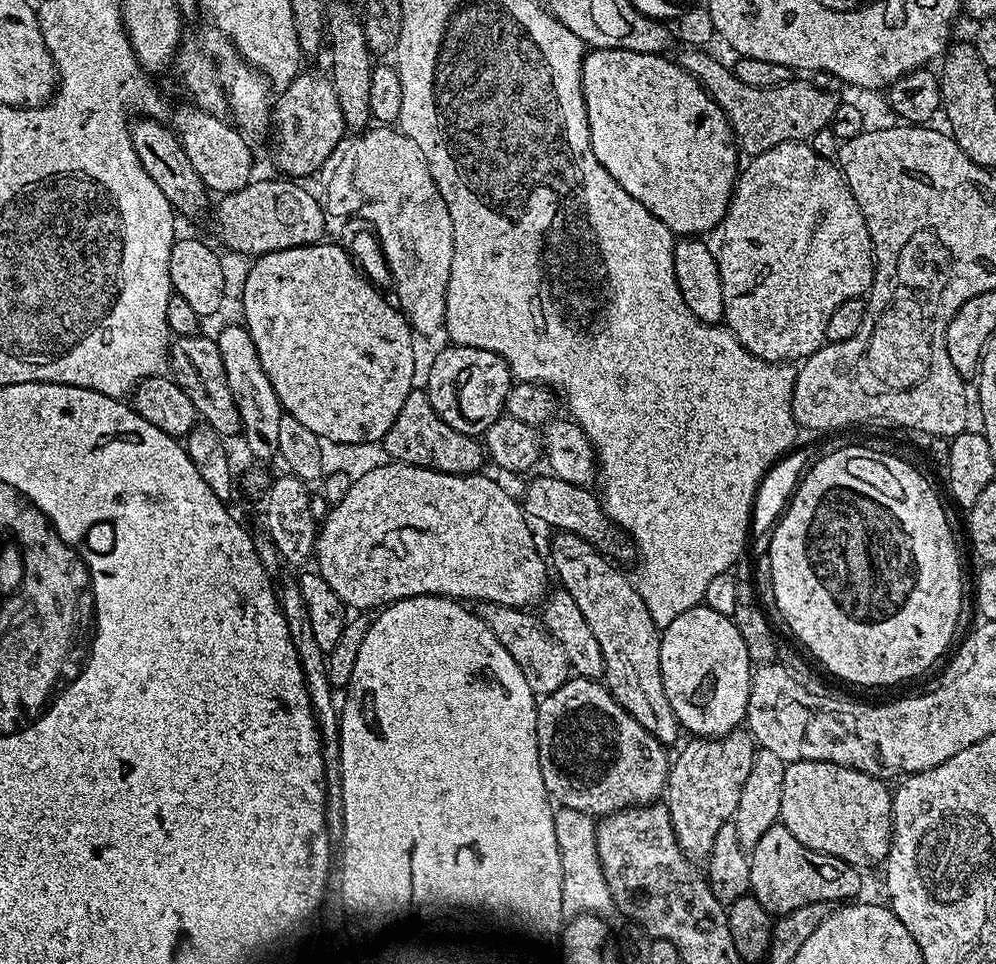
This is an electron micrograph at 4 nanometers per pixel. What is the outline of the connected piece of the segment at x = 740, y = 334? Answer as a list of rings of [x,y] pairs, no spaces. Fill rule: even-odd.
[[[797,142],[794,144],[783,144],[782,146],[774,146],[770,150],[766,150],[762,154],[751,157],[743,165],[742,171],[739,173],[736,181],[736,188],[732,192],[732,201],[728,203],[728,212],[724,216],[724,223],[722,225],[722,233],[724,237],[720,240],[720,248],[718,247],[718,259],[720,262],[720,277],[722,278],[722,302],[724,303],[724,319],[723,323],[733,332],[738,338],[738,342],[743,348],[752,356],[762,358],[768,364],[786,364],[789,362],[803,362],[808,359],[810,354],[814,354],[819,348],[826,343],[826,322],[830,322],[830,314],[834,314],[834,310],[838,310],[838,306],[842,306],[842,302],[850,302],[851,300],[859,300],[871,289],[872,279],[876,276],[876,257],[872,246],[872,239],[868,233],[866,226],[866,218],[862,214],[862,210],[858,206],[858,202],[854,202],[854,194],[850,190],[850,186],[844,180],[844,174],[840,171],[835,163],[832,164],[824,156],[819,156],[818,153],[812,149],[813,145],[808,142]]]

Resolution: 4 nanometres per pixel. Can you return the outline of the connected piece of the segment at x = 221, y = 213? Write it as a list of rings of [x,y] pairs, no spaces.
[[[254,178],[242,190],[229,192],[219,197],[220,205],[216,208],[216,232],[220,240],[232,252],[241,252],[247,258],[265,256],[278,250],[290,250],[307,244],[319,244],[325,239],[324,220],[326,213],[321,201],[316,200],[303,188],[303,183],[292,178],[276,178],[280,180],[260,180]]]

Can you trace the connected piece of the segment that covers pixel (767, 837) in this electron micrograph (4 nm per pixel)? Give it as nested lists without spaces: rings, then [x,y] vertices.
[[[779,822],[770,826],[770,830],[762,834],[758,846],[750,850],[750,892],[769,914],[783,914],[790,910],[798,910],[798,906],[806,906],[810,902],[851,901],[859,897],[856,895],[864,884],[860,876],[863,876],[861,869],[855,864],[848,864],[842,858],[834,858],[830,854],[822,854],[818,850],[810,850],[802,846],[802,842],[798,842],[798,838],[794,838],[794,834],[790,834],[790,830],[786,830],[786,826]]]

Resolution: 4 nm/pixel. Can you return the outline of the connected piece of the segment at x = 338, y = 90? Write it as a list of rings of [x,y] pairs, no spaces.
[[[329,3],[326,8],[326,40],[332,43],[332,72],[330,79],[334,94],[338,94],[338,106],[342,110],[345,129],[364,130],[369,127],[370,74],[374,67],[373,57],[366,46],[364,21],[348,4]]]

